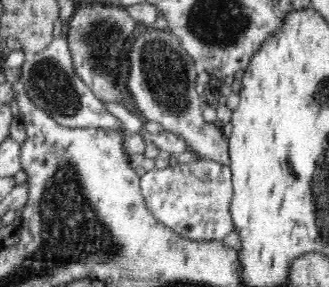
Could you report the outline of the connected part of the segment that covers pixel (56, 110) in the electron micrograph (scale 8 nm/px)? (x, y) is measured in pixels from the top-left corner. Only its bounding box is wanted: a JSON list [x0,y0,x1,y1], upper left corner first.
[16,35,126,132]

